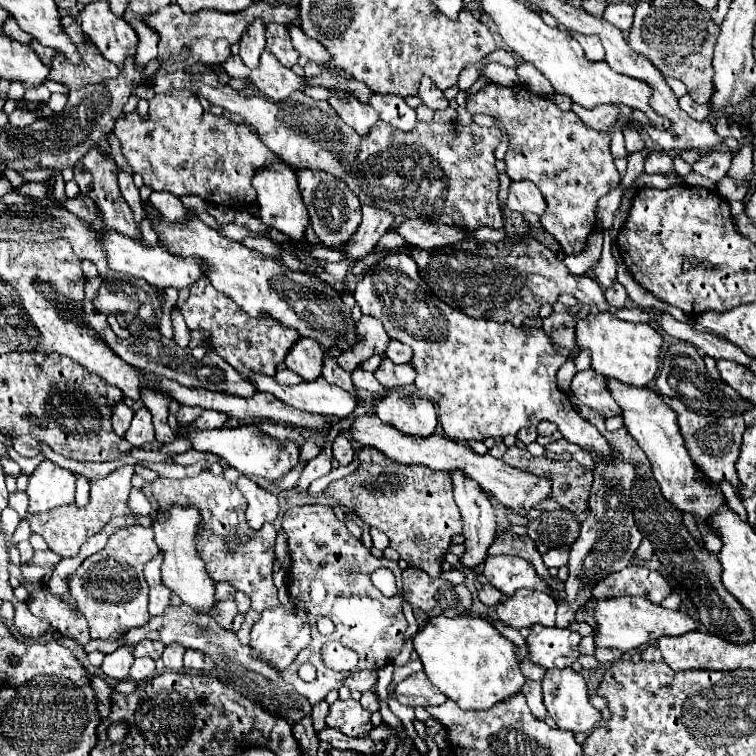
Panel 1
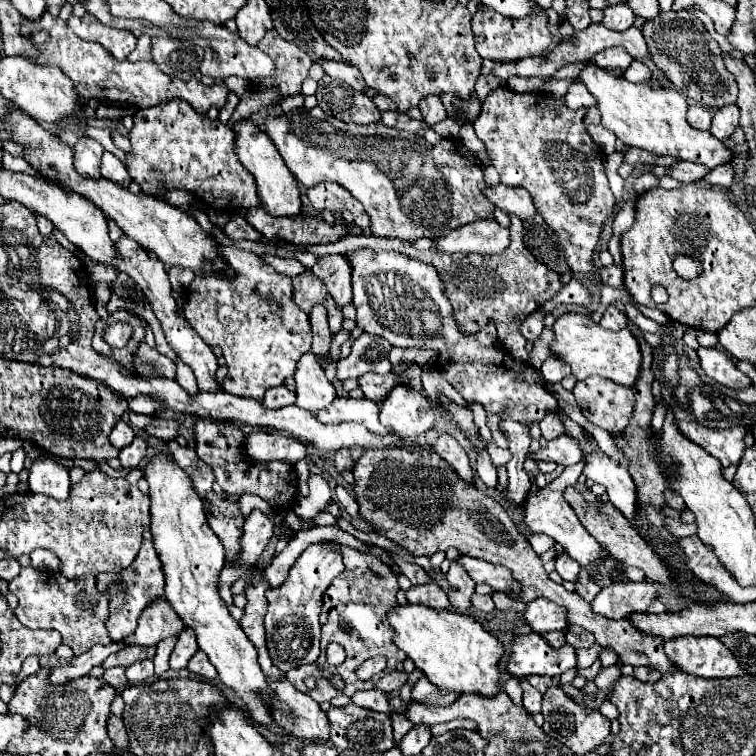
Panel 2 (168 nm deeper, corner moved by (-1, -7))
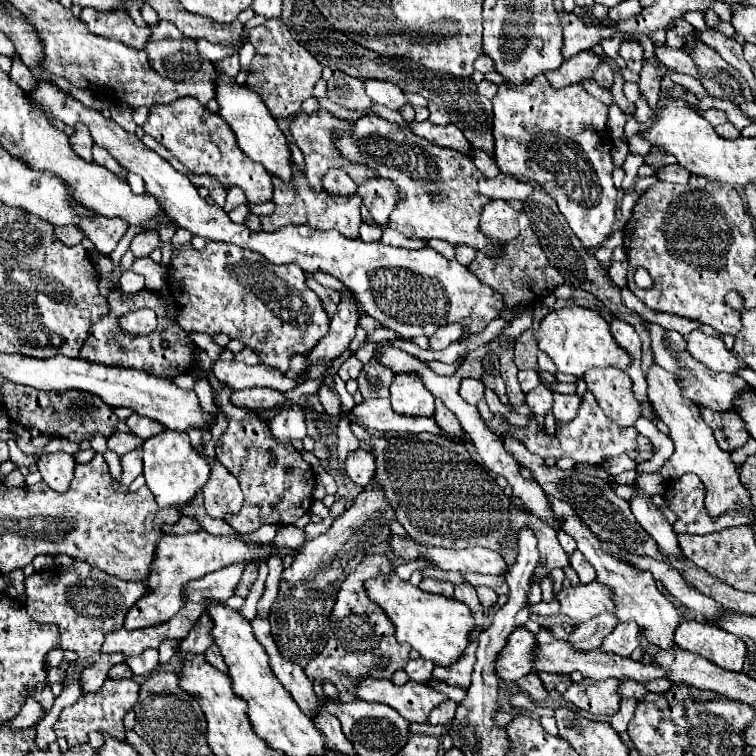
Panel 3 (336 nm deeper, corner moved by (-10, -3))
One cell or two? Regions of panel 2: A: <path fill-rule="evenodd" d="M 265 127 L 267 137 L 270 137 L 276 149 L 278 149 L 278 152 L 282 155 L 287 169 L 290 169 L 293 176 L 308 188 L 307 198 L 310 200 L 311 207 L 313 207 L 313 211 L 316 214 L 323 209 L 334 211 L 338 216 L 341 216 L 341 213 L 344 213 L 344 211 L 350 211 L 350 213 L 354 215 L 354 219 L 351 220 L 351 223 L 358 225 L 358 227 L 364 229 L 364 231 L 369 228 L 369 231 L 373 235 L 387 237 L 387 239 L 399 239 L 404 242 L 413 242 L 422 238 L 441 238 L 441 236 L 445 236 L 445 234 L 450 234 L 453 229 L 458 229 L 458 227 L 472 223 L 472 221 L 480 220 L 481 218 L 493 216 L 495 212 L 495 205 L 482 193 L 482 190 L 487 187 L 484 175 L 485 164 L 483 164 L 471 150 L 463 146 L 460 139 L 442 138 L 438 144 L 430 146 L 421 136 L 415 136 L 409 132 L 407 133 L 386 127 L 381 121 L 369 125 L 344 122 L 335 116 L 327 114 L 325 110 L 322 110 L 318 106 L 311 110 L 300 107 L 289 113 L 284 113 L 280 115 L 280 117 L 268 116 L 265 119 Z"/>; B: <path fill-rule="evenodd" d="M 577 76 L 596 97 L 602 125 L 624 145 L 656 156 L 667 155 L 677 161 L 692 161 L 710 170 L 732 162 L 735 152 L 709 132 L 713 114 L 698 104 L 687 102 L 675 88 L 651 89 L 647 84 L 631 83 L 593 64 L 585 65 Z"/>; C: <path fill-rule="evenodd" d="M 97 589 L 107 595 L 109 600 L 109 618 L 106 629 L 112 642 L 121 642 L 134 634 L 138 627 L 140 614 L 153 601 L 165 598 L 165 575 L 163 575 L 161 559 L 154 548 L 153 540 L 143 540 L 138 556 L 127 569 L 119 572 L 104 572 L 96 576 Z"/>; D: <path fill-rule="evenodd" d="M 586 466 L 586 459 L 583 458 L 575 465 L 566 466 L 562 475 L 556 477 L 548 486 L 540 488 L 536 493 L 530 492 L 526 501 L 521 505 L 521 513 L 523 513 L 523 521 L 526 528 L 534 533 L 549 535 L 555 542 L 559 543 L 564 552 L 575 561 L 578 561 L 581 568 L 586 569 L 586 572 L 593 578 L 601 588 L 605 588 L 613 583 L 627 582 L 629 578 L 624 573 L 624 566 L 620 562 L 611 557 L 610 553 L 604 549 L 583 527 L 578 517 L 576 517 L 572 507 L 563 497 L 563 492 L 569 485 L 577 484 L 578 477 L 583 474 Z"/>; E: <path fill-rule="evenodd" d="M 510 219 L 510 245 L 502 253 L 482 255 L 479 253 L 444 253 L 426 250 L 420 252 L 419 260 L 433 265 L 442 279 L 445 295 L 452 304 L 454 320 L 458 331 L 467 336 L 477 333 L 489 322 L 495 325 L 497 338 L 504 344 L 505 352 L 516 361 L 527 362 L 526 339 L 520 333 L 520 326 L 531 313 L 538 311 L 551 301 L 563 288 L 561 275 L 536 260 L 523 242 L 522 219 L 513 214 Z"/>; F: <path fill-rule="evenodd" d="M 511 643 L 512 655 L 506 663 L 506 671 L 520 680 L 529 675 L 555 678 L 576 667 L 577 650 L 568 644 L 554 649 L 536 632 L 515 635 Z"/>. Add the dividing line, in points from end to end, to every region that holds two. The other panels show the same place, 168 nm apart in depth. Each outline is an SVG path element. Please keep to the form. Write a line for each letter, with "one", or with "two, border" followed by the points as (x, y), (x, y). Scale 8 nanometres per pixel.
A: two, border (308, 188), (321, 181), (333, 181), (339, 184), (361, 204), (367, 213), (369, 227)
B: two, border (690, 103), (686, 111), (687, 122), (693, 128), (708, 131)
C: one
D: one
E: one
F: one

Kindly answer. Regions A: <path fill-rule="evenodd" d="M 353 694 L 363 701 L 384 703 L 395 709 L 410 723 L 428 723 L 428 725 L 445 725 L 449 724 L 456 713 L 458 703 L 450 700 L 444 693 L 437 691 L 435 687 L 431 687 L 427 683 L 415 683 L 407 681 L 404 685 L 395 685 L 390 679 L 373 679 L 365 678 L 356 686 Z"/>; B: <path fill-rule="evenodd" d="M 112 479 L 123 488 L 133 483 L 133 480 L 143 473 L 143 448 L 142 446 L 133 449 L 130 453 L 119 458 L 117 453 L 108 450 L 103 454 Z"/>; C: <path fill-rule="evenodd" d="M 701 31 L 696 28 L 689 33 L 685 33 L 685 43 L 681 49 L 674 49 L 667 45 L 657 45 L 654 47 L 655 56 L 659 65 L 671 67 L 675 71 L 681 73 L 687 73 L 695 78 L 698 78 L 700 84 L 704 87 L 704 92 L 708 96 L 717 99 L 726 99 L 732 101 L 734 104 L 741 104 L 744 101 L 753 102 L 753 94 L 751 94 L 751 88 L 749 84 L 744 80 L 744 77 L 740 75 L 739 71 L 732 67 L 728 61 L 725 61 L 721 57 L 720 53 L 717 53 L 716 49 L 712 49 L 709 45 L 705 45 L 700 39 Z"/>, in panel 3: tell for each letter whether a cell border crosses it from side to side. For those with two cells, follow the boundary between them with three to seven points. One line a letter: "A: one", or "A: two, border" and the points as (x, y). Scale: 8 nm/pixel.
A: two, border (450, 700), (438, 704), (428, 714), (428, 722)
B: two, border (120, 458), (122, 467), (120, 482), (122, 485)
C: two, border (680, 49), (684, 50), (694, 63), (698, 77)

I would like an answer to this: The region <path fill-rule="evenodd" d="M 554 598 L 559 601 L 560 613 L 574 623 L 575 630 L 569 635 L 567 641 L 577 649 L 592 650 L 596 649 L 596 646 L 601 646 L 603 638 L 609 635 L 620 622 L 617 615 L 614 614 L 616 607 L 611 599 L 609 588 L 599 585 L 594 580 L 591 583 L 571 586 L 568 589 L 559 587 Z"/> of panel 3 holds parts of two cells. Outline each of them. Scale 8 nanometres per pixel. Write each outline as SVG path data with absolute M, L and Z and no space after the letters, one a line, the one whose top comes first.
M594 580L568 589L559 587L554 598L559 601L560 613L574 624L585 622L600 613L614 614L616 610L609 588Z
M600 613L585 622L574 624L575 630L569 635L567 641L577 649L596 649L596 646L601 646L603 638L609 635L619 622L615 614Z

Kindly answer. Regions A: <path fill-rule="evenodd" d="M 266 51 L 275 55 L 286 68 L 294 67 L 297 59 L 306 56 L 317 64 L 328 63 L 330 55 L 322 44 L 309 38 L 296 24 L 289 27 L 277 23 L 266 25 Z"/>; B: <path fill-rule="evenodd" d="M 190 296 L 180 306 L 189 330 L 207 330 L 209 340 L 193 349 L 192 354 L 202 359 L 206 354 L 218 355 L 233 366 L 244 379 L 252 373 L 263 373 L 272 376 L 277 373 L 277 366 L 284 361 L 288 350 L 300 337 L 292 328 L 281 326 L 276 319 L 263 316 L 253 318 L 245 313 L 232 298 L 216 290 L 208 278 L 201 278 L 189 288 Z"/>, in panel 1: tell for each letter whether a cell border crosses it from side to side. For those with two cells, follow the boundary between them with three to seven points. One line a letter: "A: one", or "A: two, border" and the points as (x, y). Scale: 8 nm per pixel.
A: two, border (288, 27), (288, 36), (292, 46), (299, 55)
B: one

